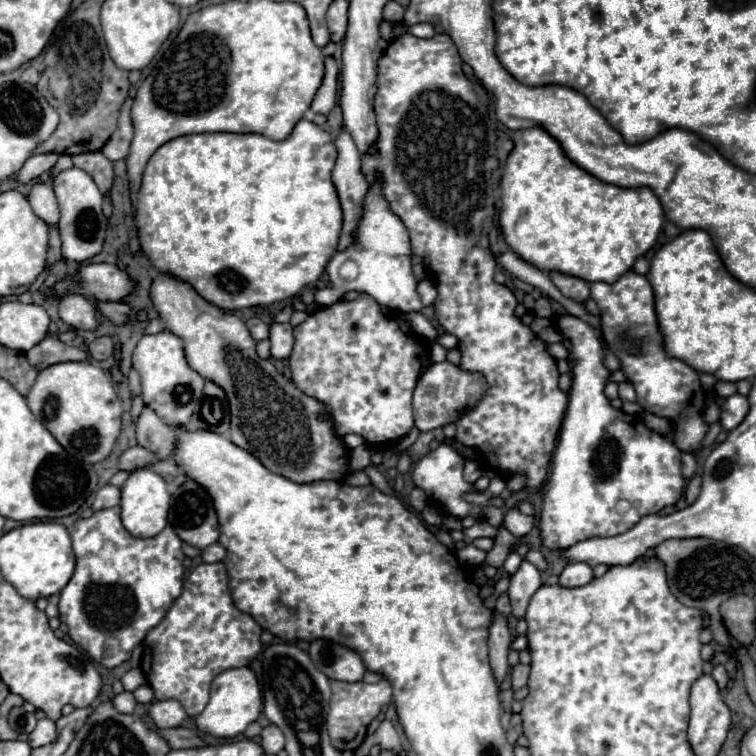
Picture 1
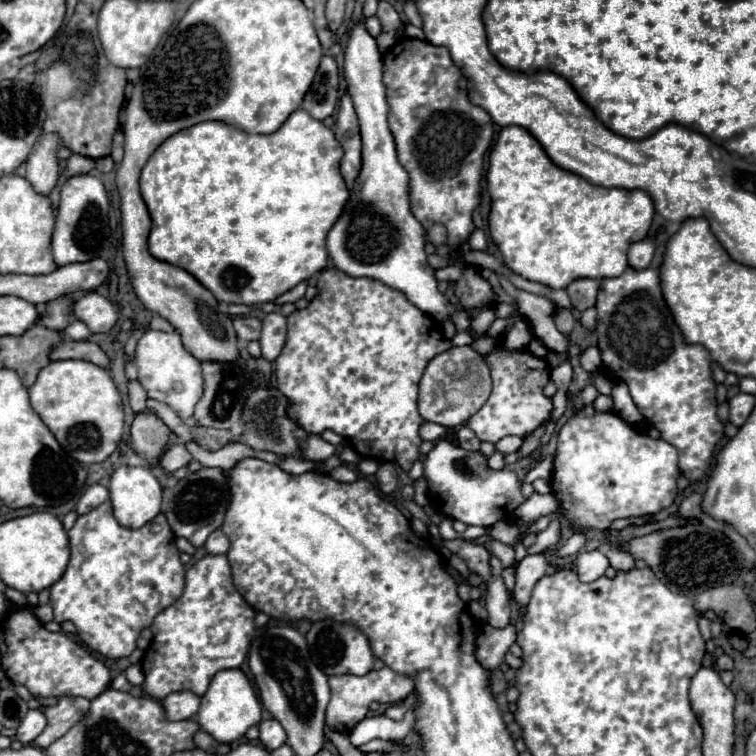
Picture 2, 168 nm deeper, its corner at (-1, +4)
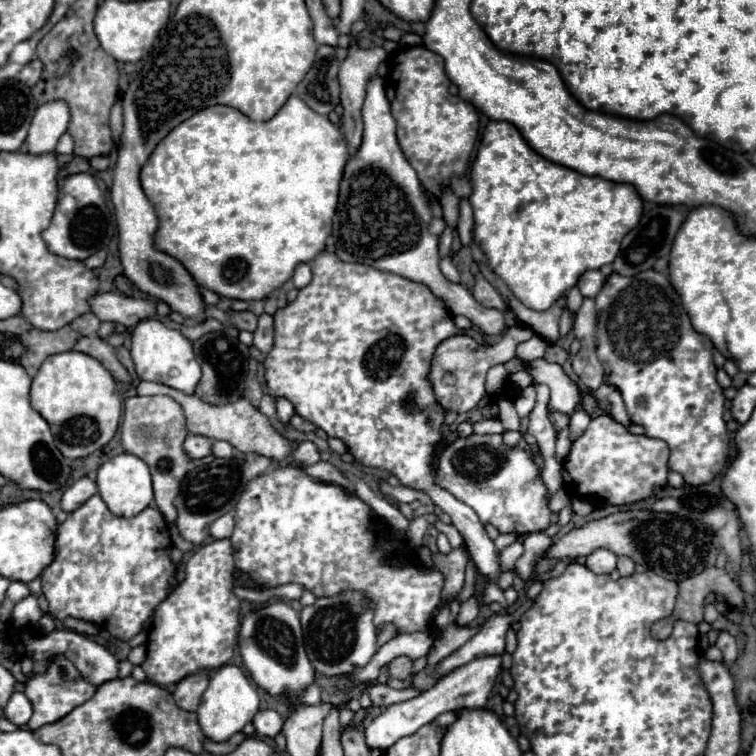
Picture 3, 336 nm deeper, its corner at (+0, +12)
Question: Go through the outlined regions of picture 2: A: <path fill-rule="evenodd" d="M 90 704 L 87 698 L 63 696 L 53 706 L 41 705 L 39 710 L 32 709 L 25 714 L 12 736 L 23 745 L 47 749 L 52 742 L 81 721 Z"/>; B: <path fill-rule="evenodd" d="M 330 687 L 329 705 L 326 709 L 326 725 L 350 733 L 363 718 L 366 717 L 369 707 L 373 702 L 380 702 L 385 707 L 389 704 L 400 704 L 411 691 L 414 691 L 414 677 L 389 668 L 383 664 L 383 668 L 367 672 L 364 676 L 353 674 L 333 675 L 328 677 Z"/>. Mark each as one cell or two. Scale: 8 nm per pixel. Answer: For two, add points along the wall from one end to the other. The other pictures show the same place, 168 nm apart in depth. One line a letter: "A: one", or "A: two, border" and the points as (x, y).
A: two, border (40, 708), (40, 711), (46, 717), (46, 724), (34, 738), (32, 744)
B: one

